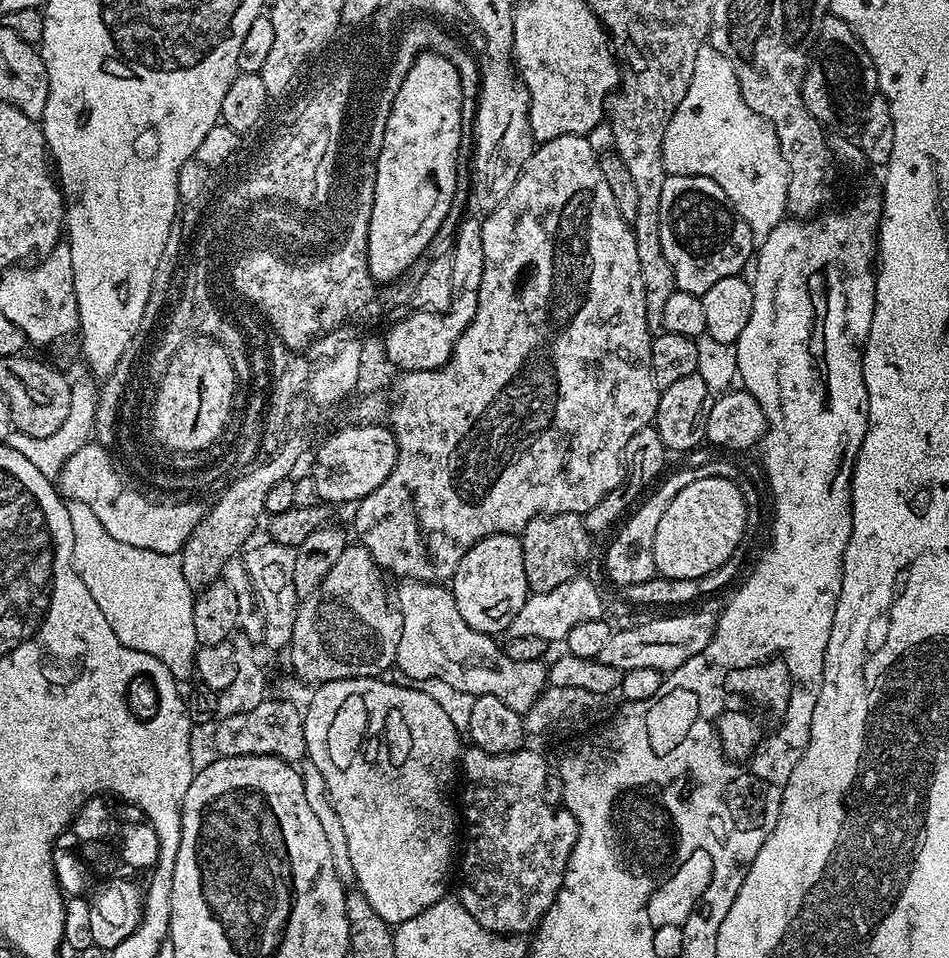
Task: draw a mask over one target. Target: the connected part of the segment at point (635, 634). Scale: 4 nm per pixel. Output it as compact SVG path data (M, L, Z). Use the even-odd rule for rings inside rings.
M684 610L681 616L664 616L668 614L657 615L653 620L647 622L644 626L634 626L633 629L622 629L617 627L611 634L609 640L606 641L603 650L596 656L597 660L606 662L606 666L618 666L618 670L622 670L624 673L630 670L646 670L647 668L653 668L662 673L673 672L678 666L682 666L682 662L690 662L690 658L694 658L694 654L698 654L702 650L706 650L706 646L712 641L712 635L716 632L716 616L713 613L708 612L688 612L692 610Z

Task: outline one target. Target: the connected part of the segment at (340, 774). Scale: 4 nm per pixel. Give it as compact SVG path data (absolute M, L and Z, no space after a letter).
M355 676L345 680L325 680L315 689L316 692L308 700L308 708L303 709L304 733L306 734L307 759L318 766L322 778L326 778L326 790L330 790L330 802L334 802L334 810L338 810L338 818L342 822L342 831L346 833L346 846L350 846L350 866L354 866L356 875L354 884L359 892L370 898L370 906L382 914L386 923L393 926L406 922L422 910L434 906L434 902L445 899L448 888L448 875L453 875L454 860L452 855L457 855L458 840L456 844L456 820L458 824L458 808L452 805L452 783L458 780L458 765L462 760L461 729L450 722L449 716L442 711L442 706L422 694L419 686L404 684L391 684L388 678L375 676Z

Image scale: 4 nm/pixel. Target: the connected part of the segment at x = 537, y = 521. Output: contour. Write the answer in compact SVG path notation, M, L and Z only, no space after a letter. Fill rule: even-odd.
M559 512L553 516L535 516L523 532L519 533L522 542L522 566L526 566L526 582L529 593L554 590L554 586L562 586L562 582L570 582L570 578L581 575L584 563L592 556L593 533L586 530L584 517L578 512Z

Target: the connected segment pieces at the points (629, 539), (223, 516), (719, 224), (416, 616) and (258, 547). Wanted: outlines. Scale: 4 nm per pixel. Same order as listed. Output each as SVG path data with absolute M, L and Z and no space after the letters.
M708 460L705 464L698 465L697 468L680 468L677 472L670 472L631 509L627 519L615 529L616 537L613 538L612 545L609 546L608 553L604 556L604 568L608 571L609 578L617 584L617 589L622 590L638 582L650 582L650 578L658 575L654 566L654 534L658 530L658 522L662 522L662 514L666 514L666 506L670 506L670 502L678 498L680 491L686 490L690 482L698 482L702 478L723 475L732 478L737 475L734 465L728 464L723 468L716 460Z
M300 434L289 436L273 451L276 453L269 460L261 459L215 497L213 504L216 505L207 509L194 534L190 534L183 550L178 554L182 566L182 578L186 578L186 582L193 590L203 590L211 586L215 580L221 579L226 562L237 559L245 545L253 539L252 531L255 530L260 516L262 520L265 515L266 494L270 494L270 490L277 482L289 479L297 471L298 458L306 454L302 437L303 435Z
M668 175L662 186L660 229L662 254L674 270L677 289L686 294L704 296L714 282L741 275L754 256L750 226L732 209L722 186L705 176Z
M410 580L399 586L398 611L404 618L404 637L398 642L395 667L401 668L409 681L438 678L454 686L454 690L466 690L466 694L474 697L494 694L494 698L502 698L510 710L521 714L534 706L548 684L544 660L514 662L499 643L492 641L495 639L489 633L466 626L466 618L458 614L458 606L444 584Z
M271 542L255 544L253 543L243 553L242 559L246 570L250 574L250 582L254 586L256 597L260 599L262 614L266 618L266 630L264 631L262 644L263 647L284 650L292 643L296 609L300 607L302 599L294 590L294 558L296 557L296 549Z

